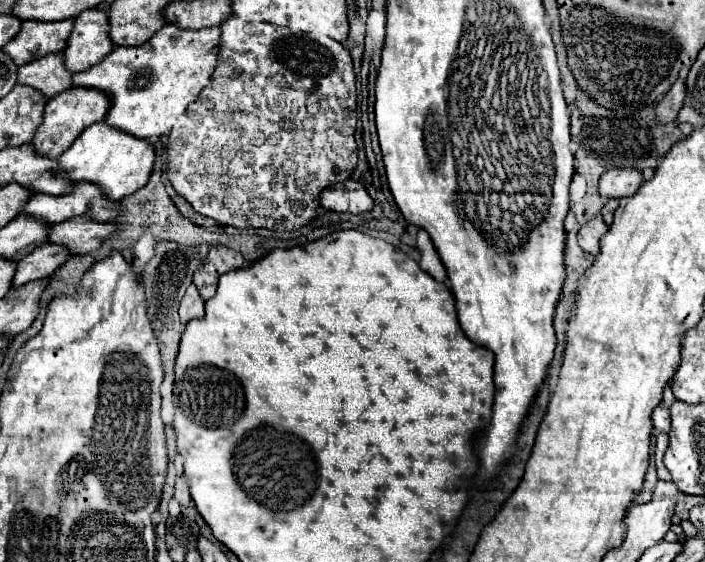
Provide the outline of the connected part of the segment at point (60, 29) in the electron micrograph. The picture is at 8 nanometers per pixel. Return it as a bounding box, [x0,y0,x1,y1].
[3,19,75,65]

